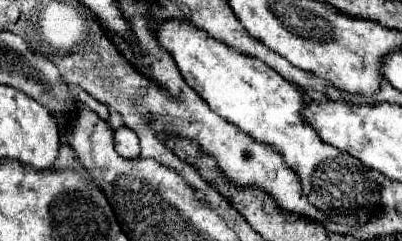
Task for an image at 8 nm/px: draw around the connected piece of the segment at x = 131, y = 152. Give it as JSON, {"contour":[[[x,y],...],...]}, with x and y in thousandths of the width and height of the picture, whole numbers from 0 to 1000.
{"contour":[[[303,519],[299,535],[284,544],[284,593],[289,593],[289,627],[313,651],[313,660],[338,660],[348,643],[348,593],[343,593],[343,568],[338,552]]]}

